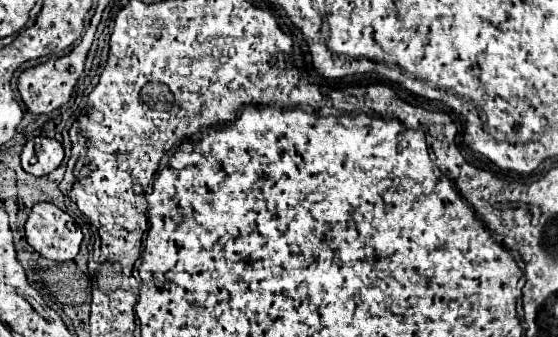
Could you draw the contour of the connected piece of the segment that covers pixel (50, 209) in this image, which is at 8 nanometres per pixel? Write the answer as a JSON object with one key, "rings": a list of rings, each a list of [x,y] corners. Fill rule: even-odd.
{"rings":[[[37,203],[25,223],[27,243],[51,261],[71,261],[84,235],[80,228],[69,231],[67,221],[71,217],[53,203]]]}

